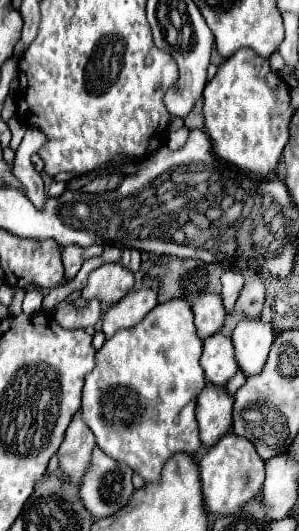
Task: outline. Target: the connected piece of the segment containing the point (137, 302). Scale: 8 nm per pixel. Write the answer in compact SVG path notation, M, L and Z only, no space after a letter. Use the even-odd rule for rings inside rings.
M152 289L130 291L126 297L122 297L122 301L114 303L104 315L104 335L112 337L120 329L134 327L146 317L146 313L150 313L156 307L156 303L156 293Z

